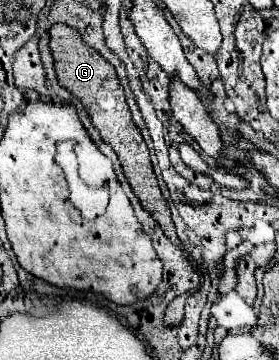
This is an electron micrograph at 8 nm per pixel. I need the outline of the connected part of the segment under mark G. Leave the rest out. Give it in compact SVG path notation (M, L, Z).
M52 25L52 29L50 29L50 49L52 49L52 55L54 55L58 81L74 97L78 97L82 101L88 115L92 117L94 127L100 131L102 139L114 147L114 151L116 151L116 155L122 163L124 175L126 175L134 195L138 197L140 205L160 223L166 237L174 245L182 247L182 243L176 235L174 223L172 223L172 213L166 205L166 199L160 193L160 187L158 187L158 181L156 181L156 175L154 175L154 169L152 169L152 163L150 163L150 153L148 153L146 141L144 141L140 129L132 121L132 113L126 105L126 95L124 95L124 89L120 87L114 65L108 63L104 57L100 57L98 51L88 47L86 41L82 41L80 33L76 29L70 29L68 25Z

